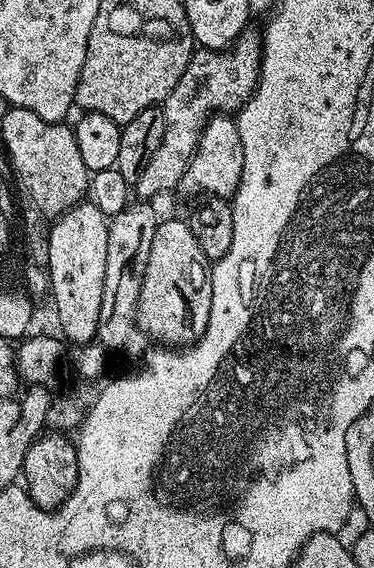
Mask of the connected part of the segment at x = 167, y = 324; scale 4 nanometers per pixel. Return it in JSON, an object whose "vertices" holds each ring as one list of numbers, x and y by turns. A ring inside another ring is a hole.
{"vertices":[[162,219,155,230,155,238,151,238,151,254,147,254,147,270,139,290,136,327,161,346,197,343,197,339,207,330,207,322,211,318,210,271,210,261,205,259,203,250,199,250,199,242,195,242,195,234,191,234,188,223,184,219]]}

